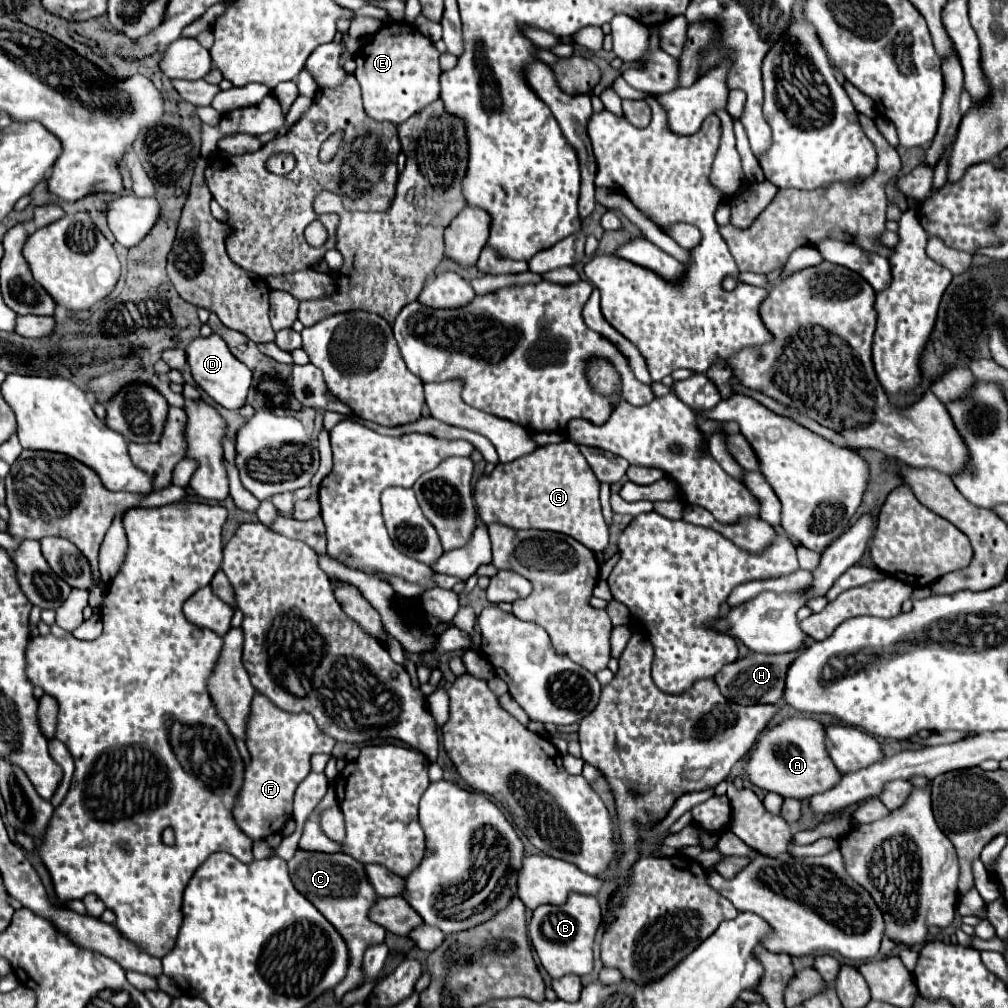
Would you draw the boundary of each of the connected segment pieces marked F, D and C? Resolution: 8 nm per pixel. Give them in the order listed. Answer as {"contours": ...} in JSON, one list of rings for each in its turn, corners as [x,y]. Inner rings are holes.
{"contours":[[[[255,693],[247,725],[247,749],[251,753],[251,765],[245,769],[245,783],[233,807],[235,821],[241,831],[253,841],[281,831],[281,825],[291,819],[293,793],[311,769],[311,755],[331,753],[333,745],[335,739],[325,735],[309,713],[281,711],[265,695]]],[[[213,333],[209,337],[197,337],[189,343],[189,347],[185,351],[187,351],[187,361],[189,361],[189,369],[191,369],[193,379],[219,405],[223,405],[231,411],[239,411],[247,403],[247,391],[251,385],[251,371],[247,369],[245,363],[241,363],[241,361],[237,361],[237,357],[233,357],[227,343],[219,335]]],[[[297,849],[293,859],[289,859],[289,875],[295,889],[301,895],[305,895],[325,915],[325,919],[343,935],[349,947],[349,957],[351,957],[349,973],[335,987],[335,999],[339,1003],[347,991],[361,985],[363,951],[371,943],[381,943],[385,939],[385,927],[369,919],[371,905],[377,903],[377,893],[373,885],[369,885],[365,865],[357,859],[351,859],[347,853],[317,853],[317,851]]]]}

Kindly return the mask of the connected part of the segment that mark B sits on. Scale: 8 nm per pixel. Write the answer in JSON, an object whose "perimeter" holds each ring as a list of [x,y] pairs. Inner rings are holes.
{"perimeter":[[[571,893],[565,905],[541,905],[533,911],[529,923],[531,943],[541,959],[541,965],[553,979],[561,979],[569,973],[589,975],[593,971],[593,941],[601,927],[603,911],[597,897]]]}

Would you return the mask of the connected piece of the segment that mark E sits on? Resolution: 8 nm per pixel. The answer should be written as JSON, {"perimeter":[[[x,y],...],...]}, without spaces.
{"perimeter":[[[405,21],[383,25],[355,55],[355,63],[355,79],[361,85],[365,113],[375,121],[401,125],[439,99],[439,51],[431,39]]]}

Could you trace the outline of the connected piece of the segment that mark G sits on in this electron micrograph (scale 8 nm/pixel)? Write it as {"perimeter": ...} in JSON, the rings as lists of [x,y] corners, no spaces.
{"perimeter":[[[573,441],[545,445],[511,463],[499,463],[495,471],[477,481],[475,505],[485,525],[501,523],[513,529],[545,529],[575,537],[599,553],[609,543],[609,529],[599,505],[601,483],[593,477],[585,457]]]}

